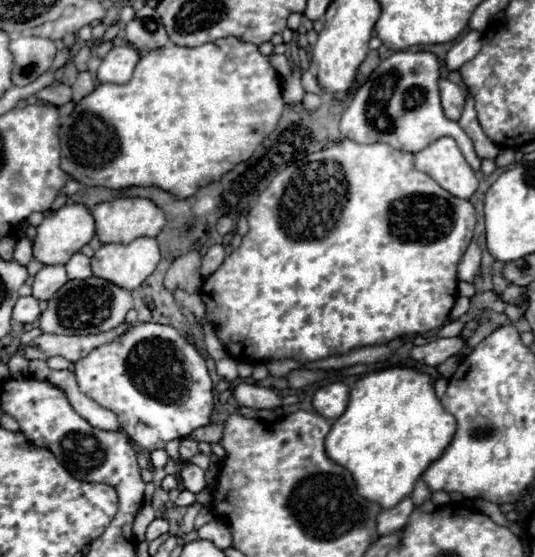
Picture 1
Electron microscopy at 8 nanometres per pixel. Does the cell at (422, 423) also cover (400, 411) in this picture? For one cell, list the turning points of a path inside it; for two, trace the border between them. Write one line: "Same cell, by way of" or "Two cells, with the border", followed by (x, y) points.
Same cell, by way of (425, 421), (404, 420)

